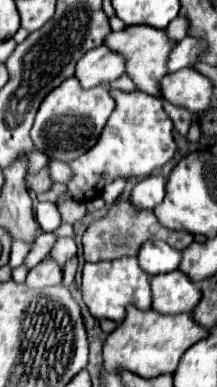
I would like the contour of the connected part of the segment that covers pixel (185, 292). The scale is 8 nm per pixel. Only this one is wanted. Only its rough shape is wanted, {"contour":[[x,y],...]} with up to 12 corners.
{"contour":[[181,270],[153,276],[151,308],[191,312],[201,290]]}

